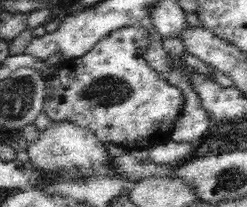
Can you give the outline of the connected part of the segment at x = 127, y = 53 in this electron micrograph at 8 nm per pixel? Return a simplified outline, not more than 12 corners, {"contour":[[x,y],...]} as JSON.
{"contour":[[112,32],[45,83],[51,121],[143,150],[171,140],[185,96]]}

